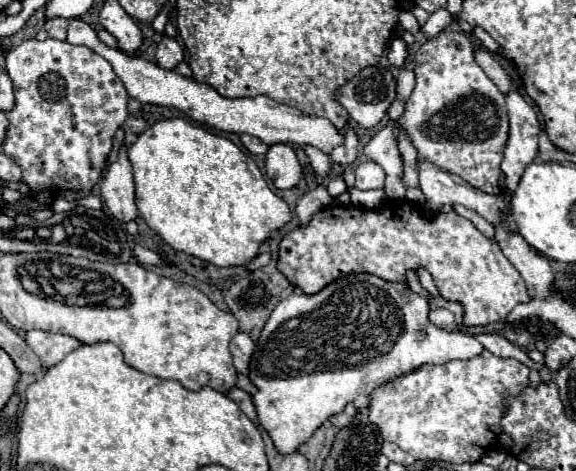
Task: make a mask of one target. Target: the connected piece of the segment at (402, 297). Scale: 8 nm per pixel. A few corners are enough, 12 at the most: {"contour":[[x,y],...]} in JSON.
{"contour":[[349,274],[271,312],[257,420],[297,452],[359,394],[483,346]]}

